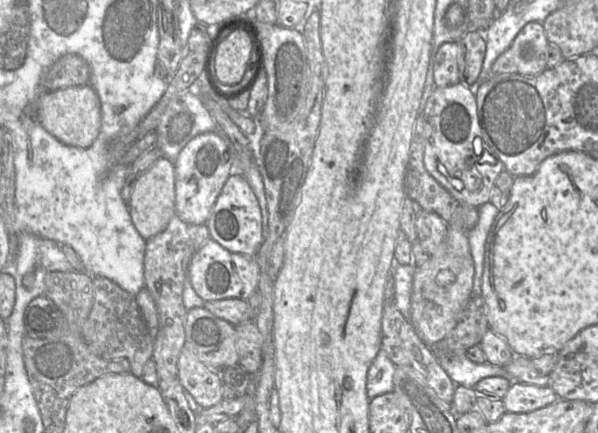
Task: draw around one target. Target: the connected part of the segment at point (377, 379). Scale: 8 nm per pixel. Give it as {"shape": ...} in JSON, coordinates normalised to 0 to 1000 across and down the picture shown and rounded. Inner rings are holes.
{"shape":[[[635,806],[614,859],[612,908],[619,924],[632,912],[656,905],[661,843],[642,806]]]}

